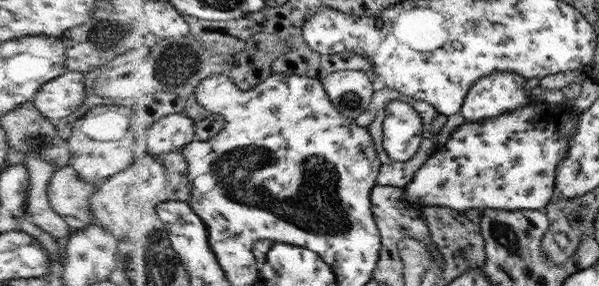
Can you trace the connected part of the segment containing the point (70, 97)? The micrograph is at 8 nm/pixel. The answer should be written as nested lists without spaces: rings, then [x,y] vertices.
[[[67,70],[39,88],[34,96],[34,107],[52,121],[65,118],[84,101],[84,79],[84,73]]]

